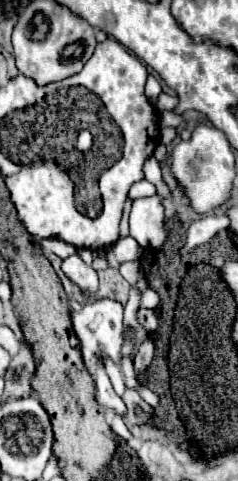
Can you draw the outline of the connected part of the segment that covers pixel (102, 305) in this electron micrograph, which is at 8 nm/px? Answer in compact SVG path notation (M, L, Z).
M96 300L90 302L88 306L84 306L80 312L72 312L72 324L74 324L74 332L80 338L82 344L82 356L86 360L86 366L90 370L90 374L96 370L96 360L98 358L118 358L120 362L120 348L124 342L124 324L122 324L122 304L114 302L114 300Z

